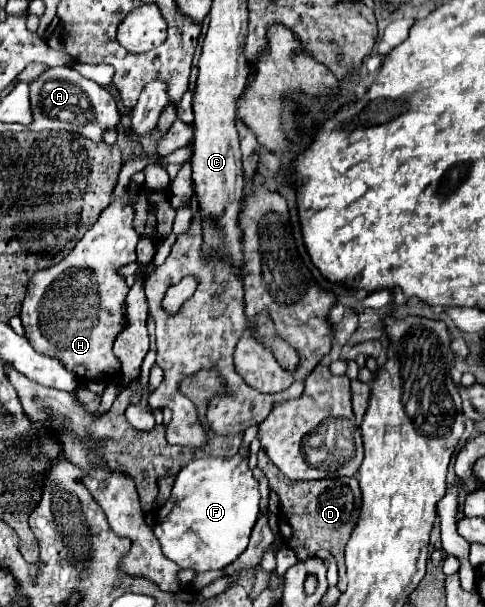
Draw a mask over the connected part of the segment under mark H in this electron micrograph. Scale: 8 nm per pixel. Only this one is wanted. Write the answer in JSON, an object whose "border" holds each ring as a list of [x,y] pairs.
{"border":[[[130,182],[124,196],[102,210],[76,248],[56,266],[36,272],[28,284],[20,314],[28,340],[40,354],[60,358],[80,382],[120,372],[120,360],[112,352],[112,342],[120,332],[122,298],[130,290],[120,268],[136,260],[136,212],[130,198],[140,190],[136,182]]]}

